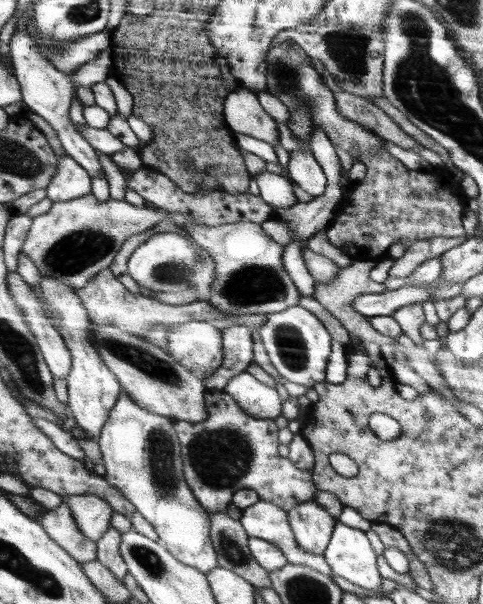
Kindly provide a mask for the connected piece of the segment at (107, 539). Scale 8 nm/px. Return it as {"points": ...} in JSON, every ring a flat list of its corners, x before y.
{"points":[[110,527,97,541,97,560,105,565,119,580,129,574,128,564,121,555,121,533]]}

